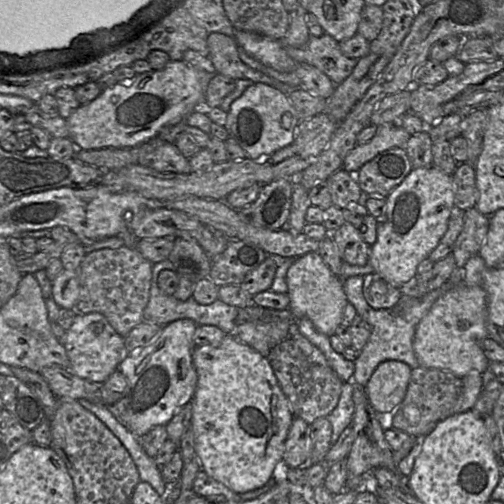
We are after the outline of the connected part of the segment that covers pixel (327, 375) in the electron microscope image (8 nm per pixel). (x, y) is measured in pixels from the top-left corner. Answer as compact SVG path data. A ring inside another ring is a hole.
M288 337L275 346L267 359L287 396L295 417L309 425L316 419L327 417L337 406L344 382L330 367L311 362L300 350L293 338Z

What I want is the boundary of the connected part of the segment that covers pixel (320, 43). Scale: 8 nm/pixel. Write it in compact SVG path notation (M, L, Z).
M329 34L312 36L304 47L286 47L288 55L299 63L318 68L336 85L344 82L353 72L358 60L345 56L340 43Z

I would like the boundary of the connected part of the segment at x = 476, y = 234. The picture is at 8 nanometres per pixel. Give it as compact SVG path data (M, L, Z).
M475 207L464 212L463 229L458 236L452 253L458 268L465 266L473 255L477 255L487 235L489 216L483 215Z

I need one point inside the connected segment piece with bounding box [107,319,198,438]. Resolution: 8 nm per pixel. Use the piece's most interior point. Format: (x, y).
(161, 377)

